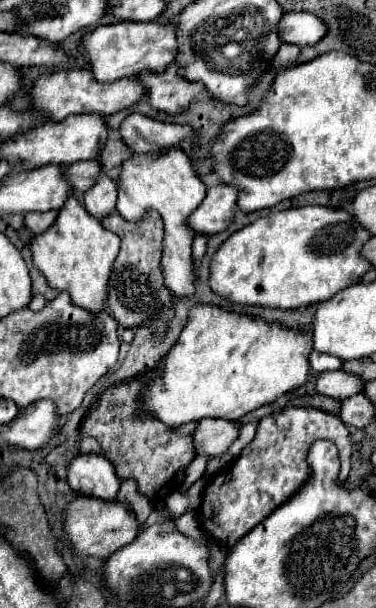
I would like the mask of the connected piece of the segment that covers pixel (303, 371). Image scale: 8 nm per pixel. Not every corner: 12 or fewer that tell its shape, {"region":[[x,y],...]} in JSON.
{"region":[[194,306],[142,410],[238,422],[310,380],[310,330]]}

